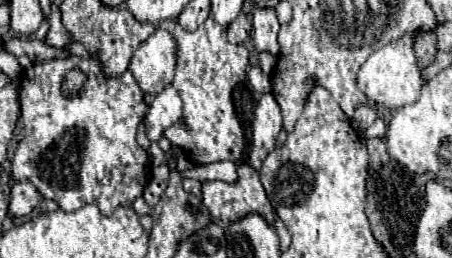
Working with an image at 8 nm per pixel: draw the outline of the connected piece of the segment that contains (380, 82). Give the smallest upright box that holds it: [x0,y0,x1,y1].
[358,34,422,108]

